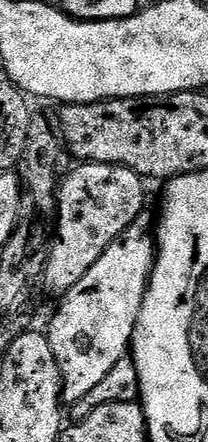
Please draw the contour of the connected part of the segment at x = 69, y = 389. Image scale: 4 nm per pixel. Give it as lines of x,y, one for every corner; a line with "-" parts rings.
139,214
134,224
109,244
86,276
61,297
64,299
52,323
46,327
50,348
54,348
54,360
60,369
65,403
82,400
82,396
86,396
86,392
99,384
110,373
110,368
129,353
158,249
154,218
150,214

